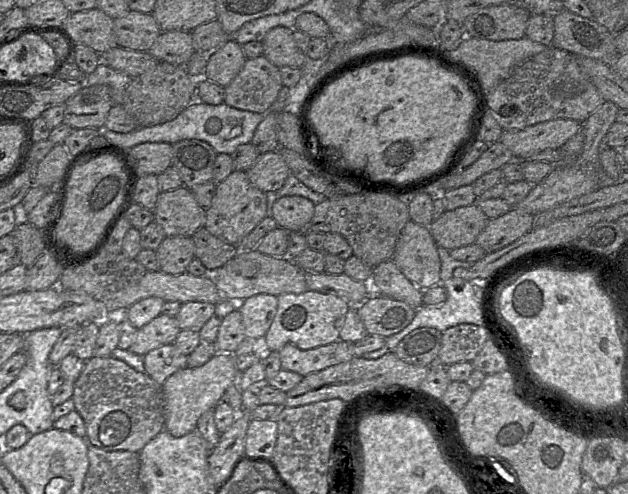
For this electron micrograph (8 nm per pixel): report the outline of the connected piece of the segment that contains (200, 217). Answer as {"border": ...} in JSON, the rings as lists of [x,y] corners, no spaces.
{"border":[[[184,185],[160,192],[153,215],[166,237],[192,237],[204,227],[206,221],[206,209],[199,205],[191,189]]]}

